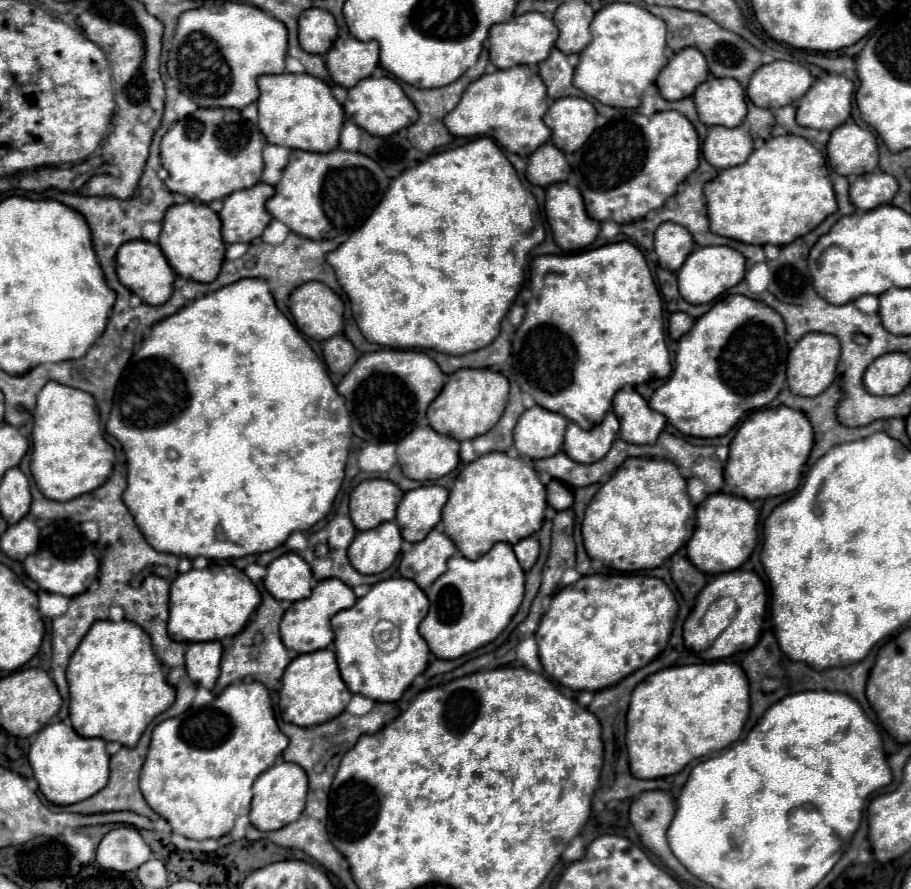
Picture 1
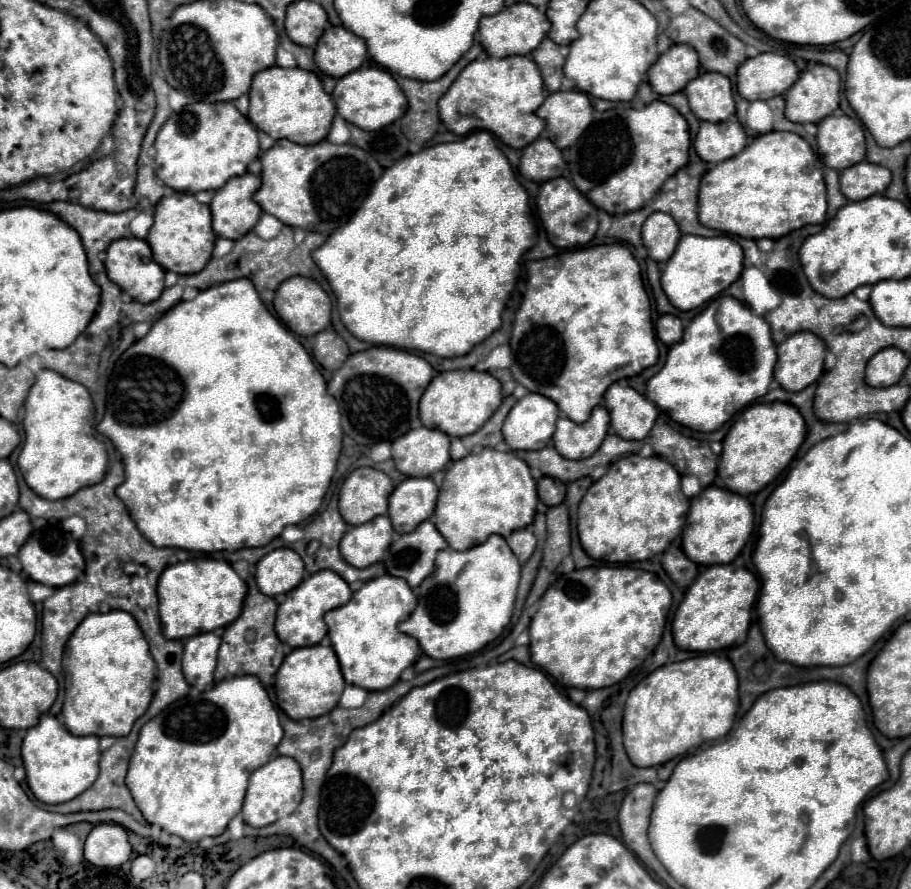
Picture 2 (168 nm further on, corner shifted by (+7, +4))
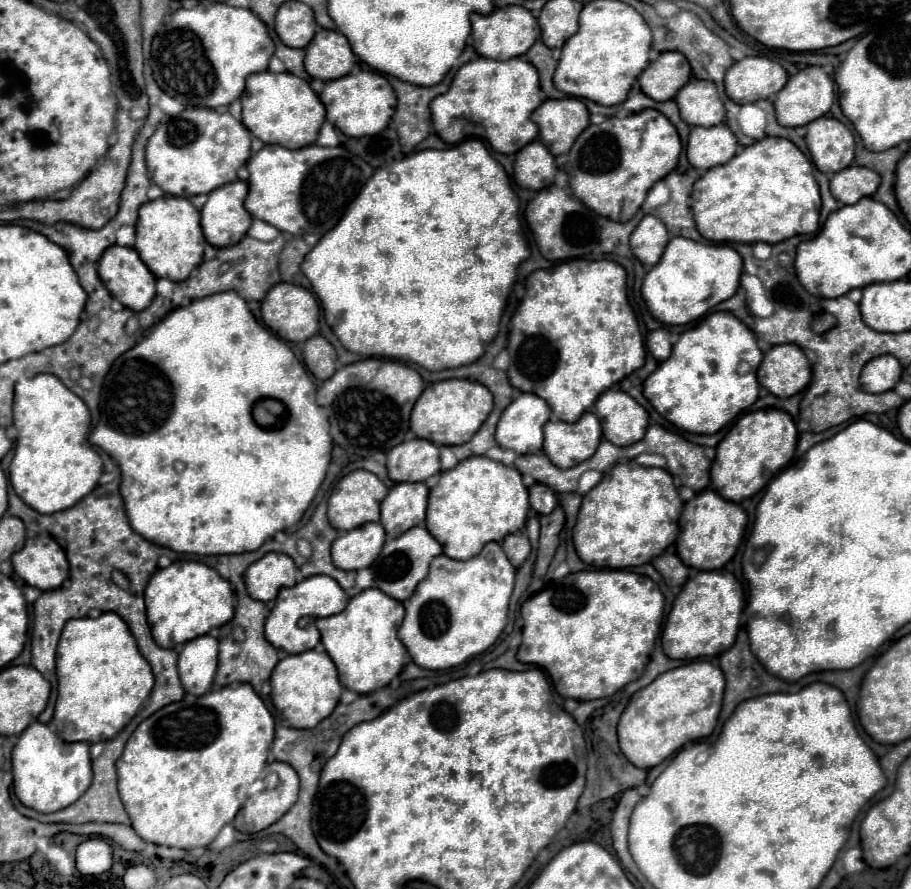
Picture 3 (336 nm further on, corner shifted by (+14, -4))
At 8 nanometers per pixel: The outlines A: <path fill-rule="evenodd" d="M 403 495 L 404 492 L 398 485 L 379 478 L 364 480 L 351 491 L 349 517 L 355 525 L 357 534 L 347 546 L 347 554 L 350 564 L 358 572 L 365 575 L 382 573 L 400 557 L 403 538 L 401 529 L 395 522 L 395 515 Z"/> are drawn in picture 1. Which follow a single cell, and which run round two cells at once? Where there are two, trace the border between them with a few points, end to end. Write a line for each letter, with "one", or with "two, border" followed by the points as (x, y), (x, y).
A: two, border (394, 521), (383, 521), (373, 528), (357, 532)

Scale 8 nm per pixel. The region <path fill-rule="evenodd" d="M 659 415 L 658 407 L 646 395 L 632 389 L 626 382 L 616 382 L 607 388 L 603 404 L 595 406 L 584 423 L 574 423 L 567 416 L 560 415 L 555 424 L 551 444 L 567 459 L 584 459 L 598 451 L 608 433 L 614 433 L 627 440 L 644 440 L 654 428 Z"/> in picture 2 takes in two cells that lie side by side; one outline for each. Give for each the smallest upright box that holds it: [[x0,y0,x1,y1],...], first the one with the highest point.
[[603,381,660,440],[551,404,611,459]]

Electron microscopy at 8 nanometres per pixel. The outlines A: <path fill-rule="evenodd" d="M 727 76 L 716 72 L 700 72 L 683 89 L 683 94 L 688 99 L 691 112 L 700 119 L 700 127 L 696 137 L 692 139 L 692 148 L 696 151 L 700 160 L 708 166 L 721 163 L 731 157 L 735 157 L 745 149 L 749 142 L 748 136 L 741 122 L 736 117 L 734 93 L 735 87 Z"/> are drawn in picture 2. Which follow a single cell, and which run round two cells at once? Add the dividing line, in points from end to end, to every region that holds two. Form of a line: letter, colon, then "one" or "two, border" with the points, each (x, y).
A: two, border (735, 115), (733, 114), (724, 120), (702, 120), (700, 122)

